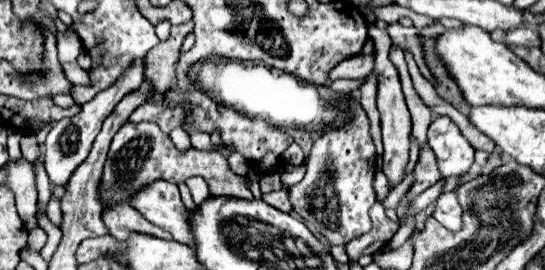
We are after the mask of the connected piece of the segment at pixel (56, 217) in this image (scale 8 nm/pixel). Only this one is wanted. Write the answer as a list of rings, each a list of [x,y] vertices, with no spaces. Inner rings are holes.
[[[54,195],[51,196],[47,207],[47,216],[50,221],[56,226],[60,226],[62,222],[62,211],[60,208],[60,200],[58,200]]]

